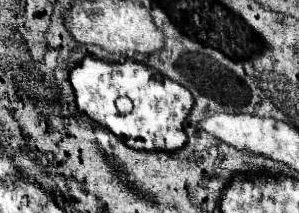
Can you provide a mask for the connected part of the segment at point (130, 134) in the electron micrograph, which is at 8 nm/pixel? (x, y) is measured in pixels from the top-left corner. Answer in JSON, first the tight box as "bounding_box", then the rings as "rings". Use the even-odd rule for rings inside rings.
{"bounding_box":[70,56,194,152],"rings":[[[86,56],[82,64],[70,72],[70,82],[76,92],[78,110],[106,126],[130,148],[174,152],[186,144],[184,120],[194,106],[194,98],[184,86],[162,76],[160,72],[152,72],[150,66],[130,60],[110,64],[94,56]],[[122,96],[130,98],[134,104],[130,114],[120,114],[116,108],[116,100]]]}

